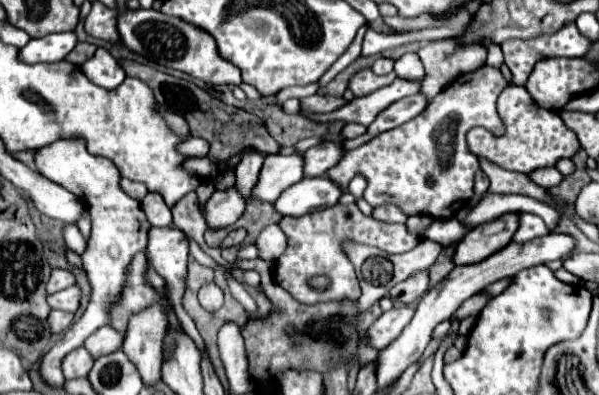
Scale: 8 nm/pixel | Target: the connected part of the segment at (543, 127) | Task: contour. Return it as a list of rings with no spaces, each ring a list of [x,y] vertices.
[[[507,85],[497,99],[497,113],[505,125],[505,133],[493,135],[485,127],[473,127],[467,133],[467,143],[469,143],[469,151],[487,157],[499,167],[505,167],[509,171],[529,173],[537,167],[551,167],[561,157],[573,157],[581,147],[579,139],[573,135],[573,131],[565,127],[563,119],[557,113],[533,103],[533,97],[527,93],[525,87]]]

